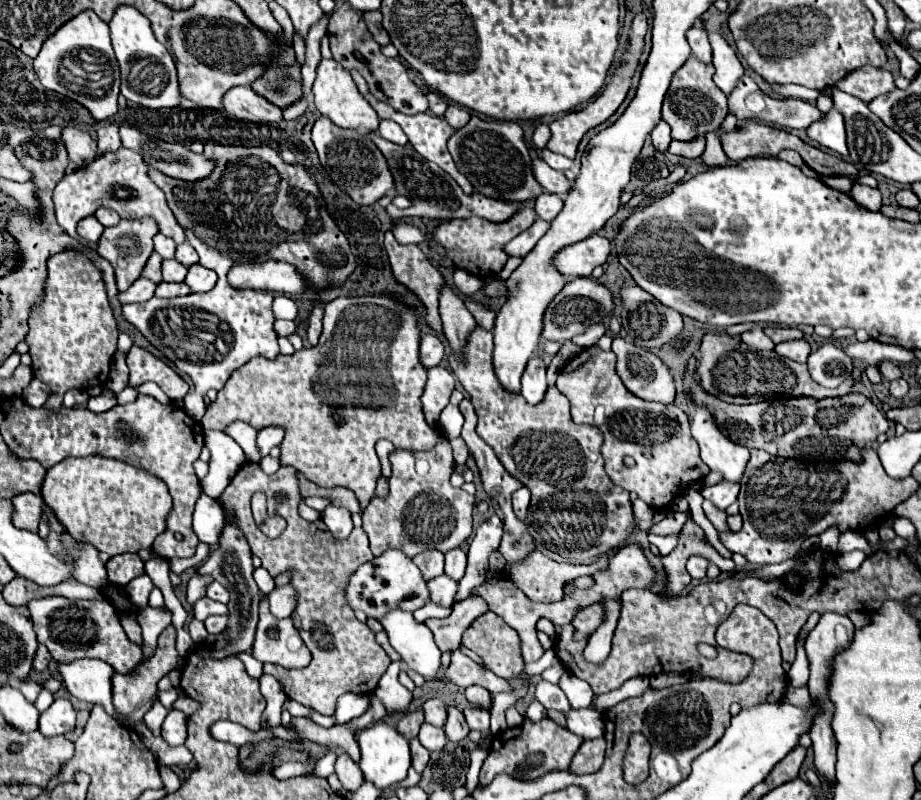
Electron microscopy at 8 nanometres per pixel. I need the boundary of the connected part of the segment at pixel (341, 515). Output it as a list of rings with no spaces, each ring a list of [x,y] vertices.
[[[328,506],[322,512],[322,520],[328,526],[328,530],[338,538],[344,540],[350,536],[352,532],[352,518],[350,512],[346,508],[336,508],[336,506]]]

